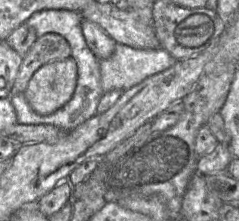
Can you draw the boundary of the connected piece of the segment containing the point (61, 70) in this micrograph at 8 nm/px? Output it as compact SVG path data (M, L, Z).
M72 57L51 61L33 74L24 96L36 113L48 115L71 99L77 79L78 67Z

